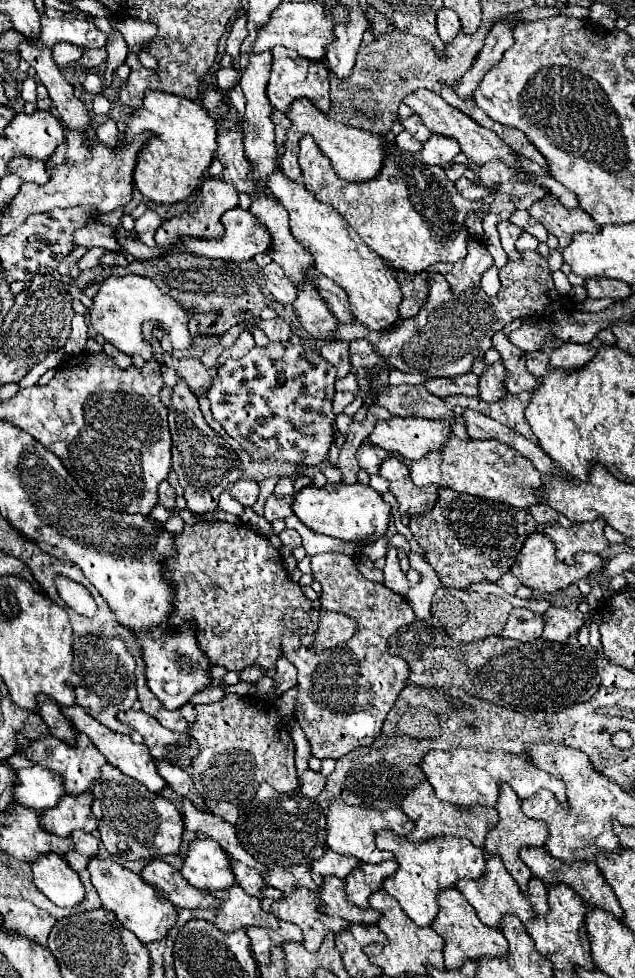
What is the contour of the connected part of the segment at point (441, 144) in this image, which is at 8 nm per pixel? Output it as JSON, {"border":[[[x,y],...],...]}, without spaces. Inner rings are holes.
{"border":[[[433,134],[421,148],[421,158],[425,164],[437,164],[437,166],[447,166],[457,154],[461,152],[459,144],[455,144],[453,138]]]}

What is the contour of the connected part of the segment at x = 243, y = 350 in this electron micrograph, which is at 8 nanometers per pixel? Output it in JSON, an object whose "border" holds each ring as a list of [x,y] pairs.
{"border":[[[241,332],[241,334],[239,334],[239,338],[233,342],[233,346],[225,348],[225,350],[221,352],[221,356],[217,358],[219,366],[223,366],[223,364],[225,364],[225,360],[228,358],[241,358],[241,356],[245,356],[253,346],[255,346],[255,340],[253,340],[251,332]]]}

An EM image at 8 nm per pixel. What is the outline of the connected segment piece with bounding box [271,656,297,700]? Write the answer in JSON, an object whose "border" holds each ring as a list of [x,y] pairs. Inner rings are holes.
{"border":[[[279,656],[279,660],[277,660],[277,674],[273,678],[277,682],[277,692],[271,694],[271,700],[279,698],[283,692],[287,692],[289,688],[293,688],[297,684],[297,668],[285,656]]]}

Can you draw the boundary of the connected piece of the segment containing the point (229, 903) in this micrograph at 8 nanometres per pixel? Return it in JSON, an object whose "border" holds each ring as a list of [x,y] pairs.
{"border":[[[233,884],[229,890],[215,892],[215,896],[221,898],[221,908],[215,912],[217,920],[215,926],[223,932],[233,932],[237,928],[279,928],[279,918],[265,912],[261,908],[261,900],[249,896],[239,888],[239,884]]]}

